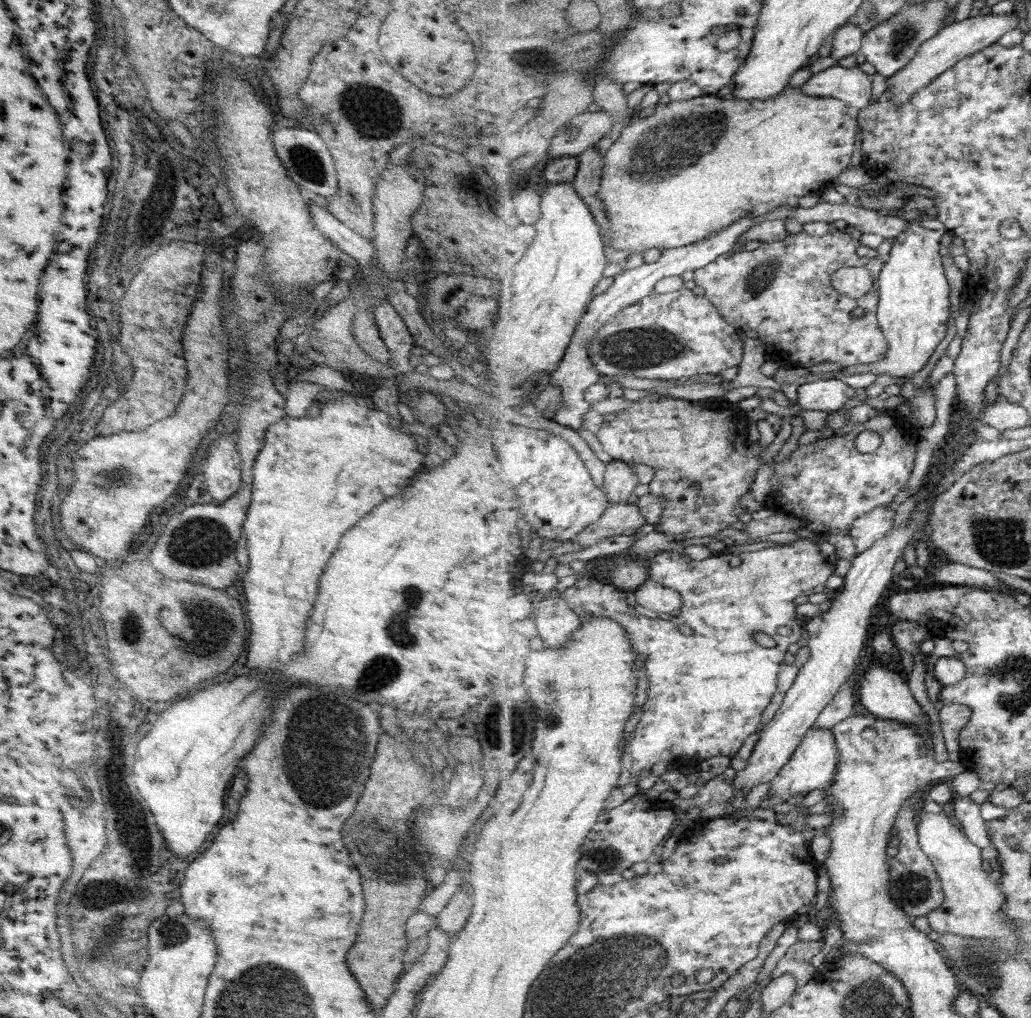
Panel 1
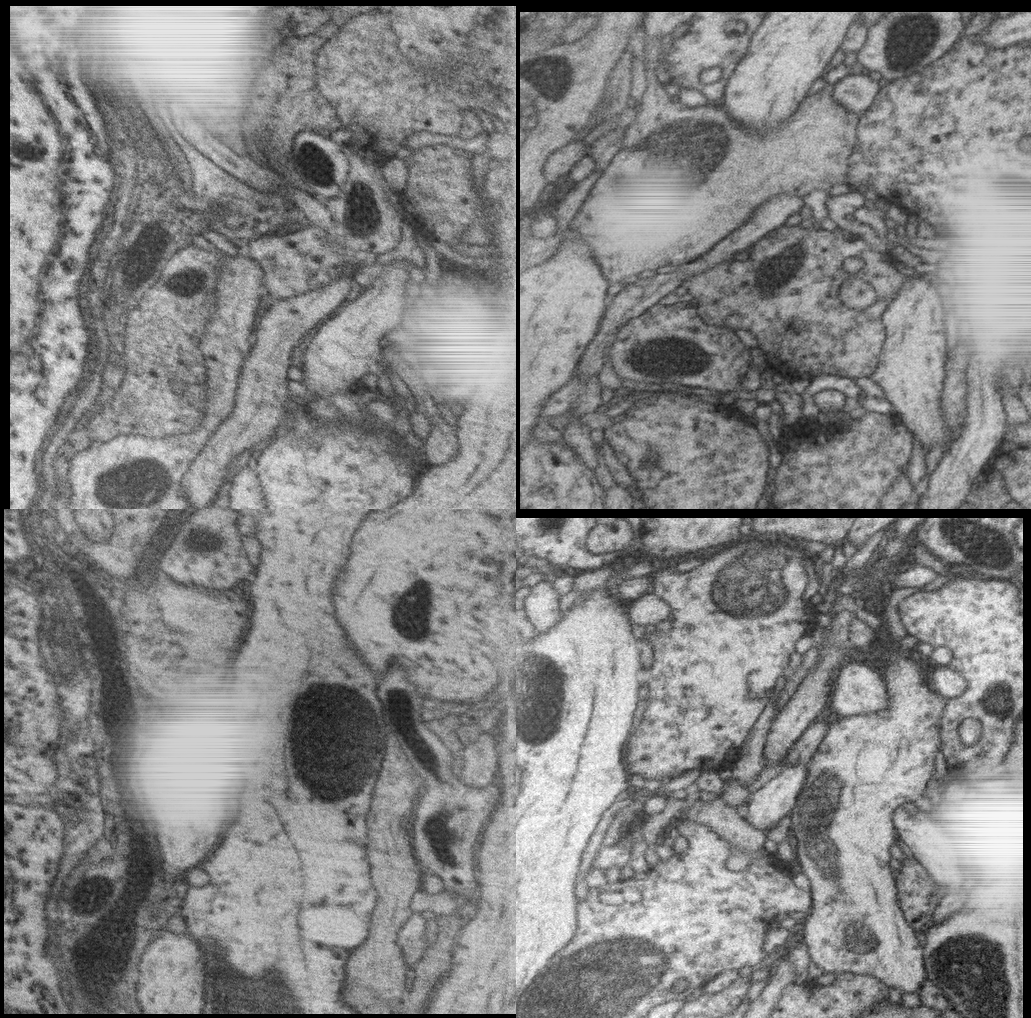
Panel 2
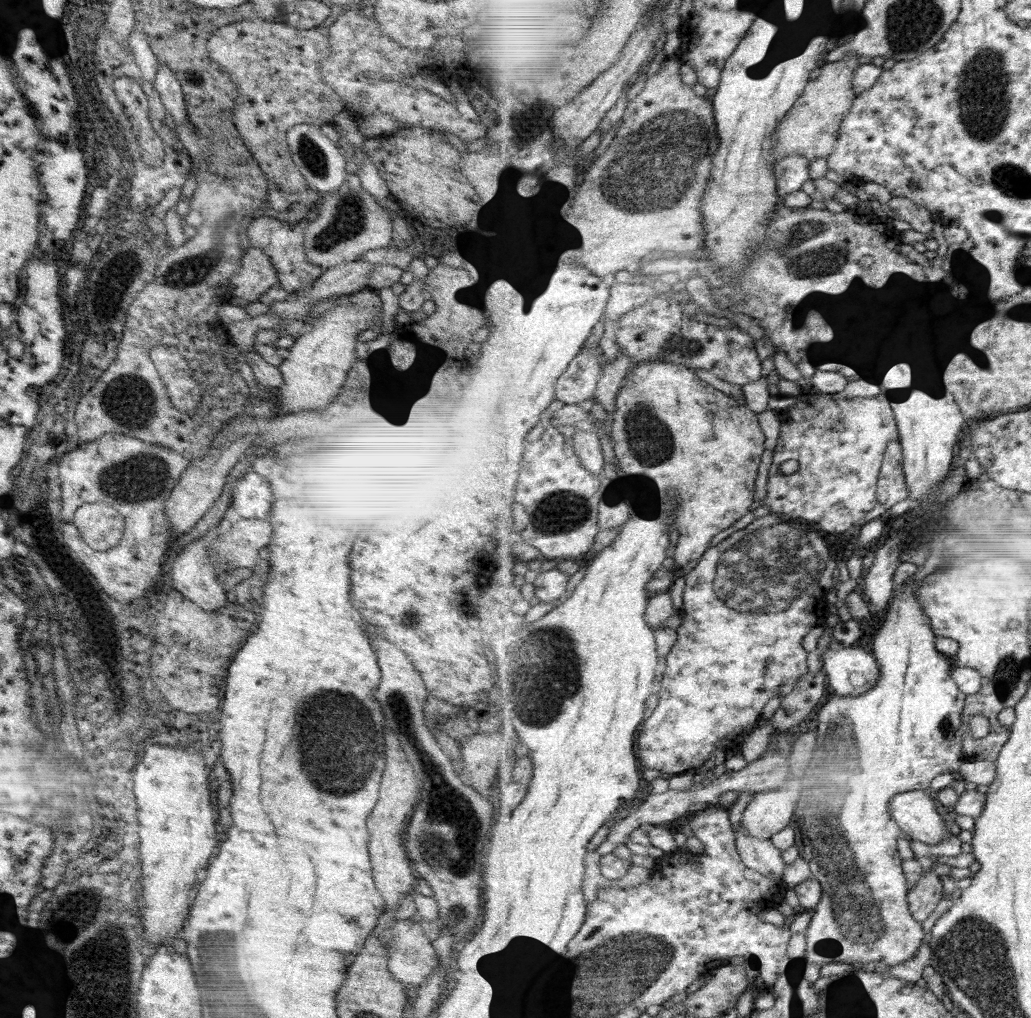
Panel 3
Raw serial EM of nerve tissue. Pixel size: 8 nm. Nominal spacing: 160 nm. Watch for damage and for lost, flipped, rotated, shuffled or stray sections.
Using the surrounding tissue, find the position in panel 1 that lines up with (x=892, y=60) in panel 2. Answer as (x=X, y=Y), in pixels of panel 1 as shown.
(x=888, y=49)

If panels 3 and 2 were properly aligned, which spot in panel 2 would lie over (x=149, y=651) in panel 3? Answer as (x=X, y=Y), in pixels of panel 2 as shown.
(x=152, y=647)

